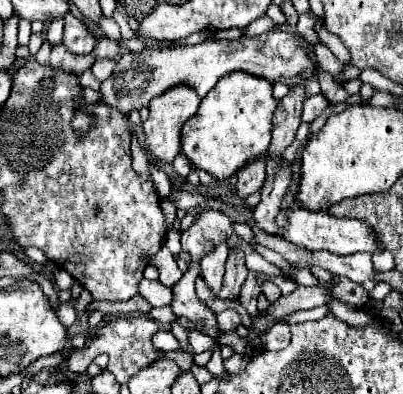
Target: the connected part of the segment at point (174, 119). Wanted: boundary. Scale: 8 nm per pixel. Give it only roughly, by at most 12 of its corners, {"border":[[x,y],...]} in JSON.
{"border":[[177,85],[149,103],[145,143],[157,163],[181,153],[201,97]]}

